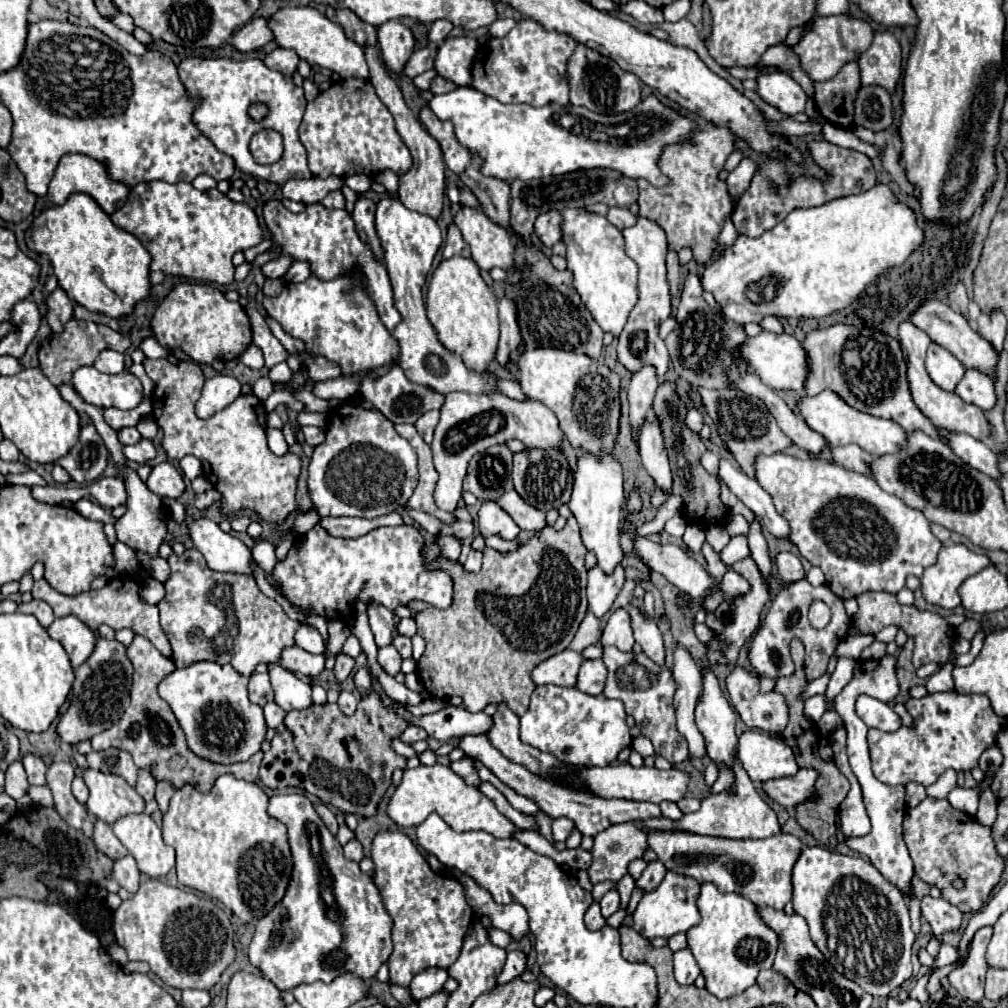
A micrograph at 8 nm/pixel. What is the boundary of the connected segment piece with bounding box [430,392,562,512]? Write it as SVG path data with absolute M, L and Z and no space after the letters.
M500 392L446 394L446 404L440 410L440 422L436 426L434 440L430 444L434 454L434 466L440 474L434 492L434 500L438 508L454 512L462 498L462 482L472 456L490 446L506 444L508 440L520 440L530 448L552 448L552 446L560 448L562 432L558 428L558 420L554 412L536 400L514 400Z

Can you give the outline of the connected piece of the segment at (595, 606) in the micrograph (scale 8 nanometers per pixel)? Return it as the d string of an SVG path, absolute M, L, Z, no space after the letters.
M598 566L588 572L588 604L596 618L602 618L614 604L626 582L624 568L618 566L610 576L606 576Z

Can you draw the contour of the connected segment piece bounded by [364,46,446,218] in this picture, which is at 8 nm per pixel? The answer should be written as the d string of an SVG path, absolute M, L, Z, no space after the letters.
M366 46L364 48L364 54L366 54L366 62L370 66L370 82L378 94L378 98L386 104L386 108L390 110L390 114L394 116L394 122L396 122L396 130L398 134L402 136L404 144L408 146L408 150L412 152L412 158L414 158L414 166L400 176L400 202L410 208L410 210L416 210L416 212L422 212L422 214L428 214L432 218L438 218L440 212L442 212L442 202L444 202L444 158L442 158L442 150L440 150L440 144L422 128L422 124L418 122L418 118L412 114L412 110L406 106L404 98L402 98L402 92L400 88L396 86L396 82L386 74L384 70L384 64L378 56L378 50L376 46Z

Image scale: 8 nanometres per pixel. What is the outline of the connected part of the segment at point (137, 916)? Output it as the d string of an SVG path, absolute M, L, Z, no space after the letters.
M142 880L138 892L114 912L114 932L128 960L140 960L168 986L210 990L234 962L234 928L228 912L212 898L168 886L162 880Z

